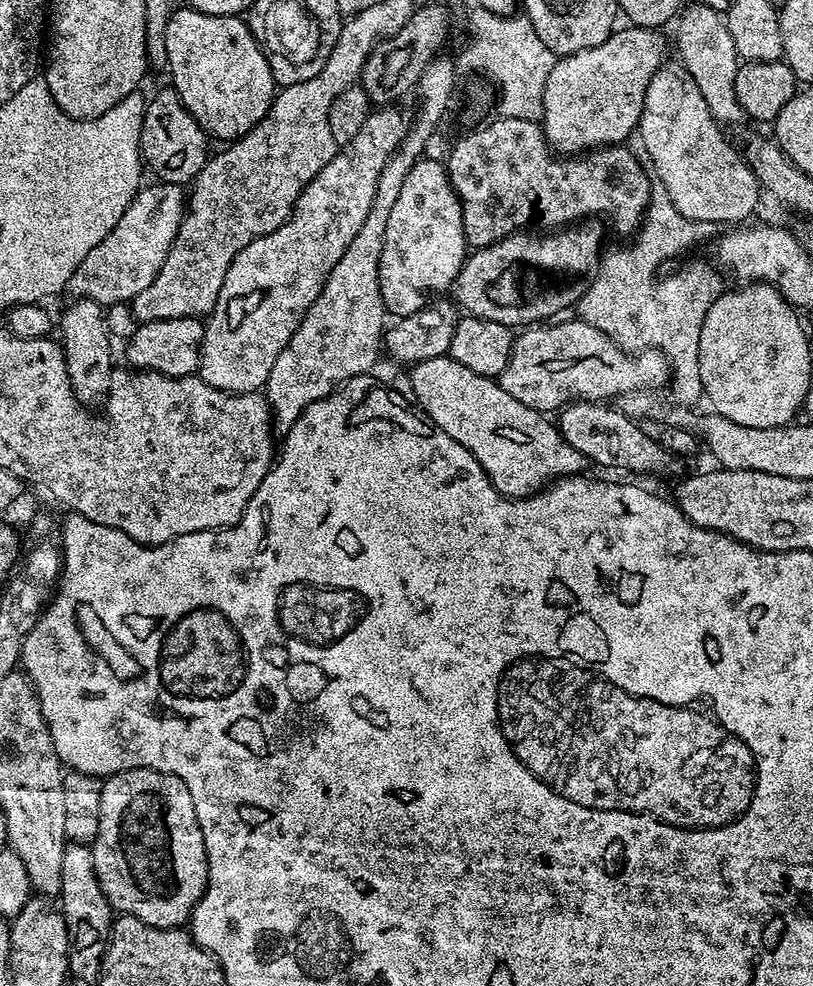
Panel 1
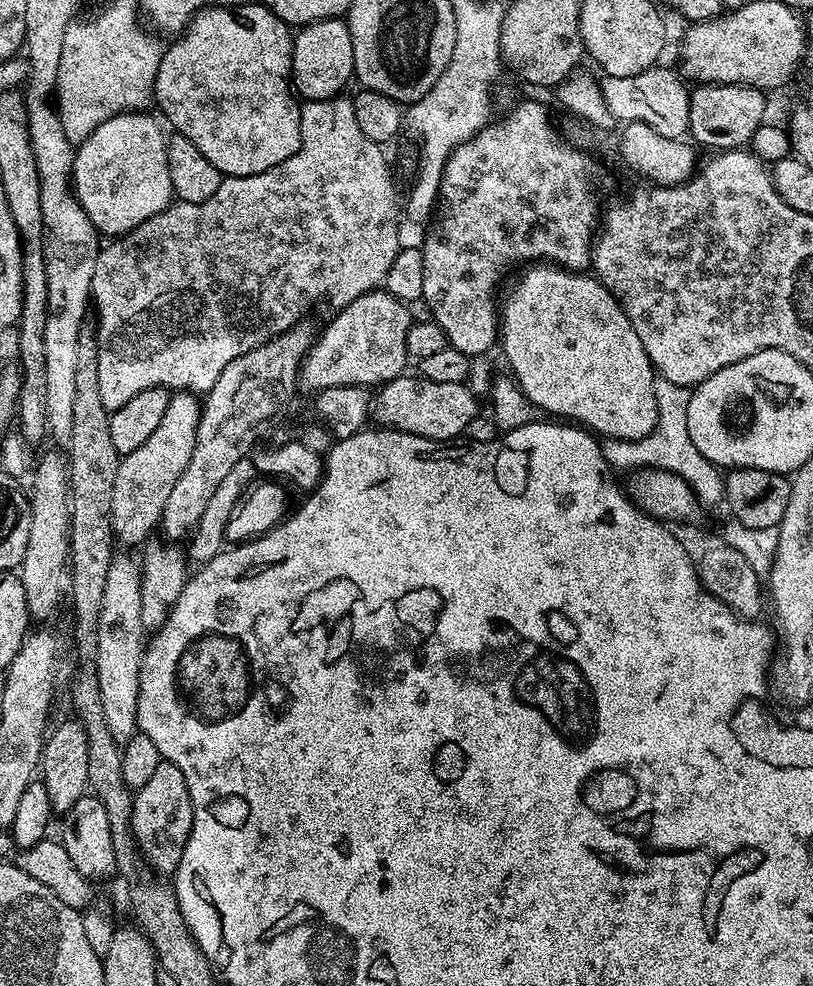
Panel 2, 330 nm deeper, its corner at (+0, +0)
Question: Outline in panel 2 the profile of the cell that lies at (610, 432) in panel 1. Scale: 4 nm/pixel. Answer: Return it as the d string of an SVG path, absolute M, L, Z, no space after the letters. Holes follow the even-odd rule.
M405 374L394 378L389 384L379 385L377 392L380 393L377 396L375 393L370 404L370 416L379 427L409 432L427 440L455 441L465 435L463 432L467 428L469 431L478 416L478 396L467 383L430 382L416 374Z

